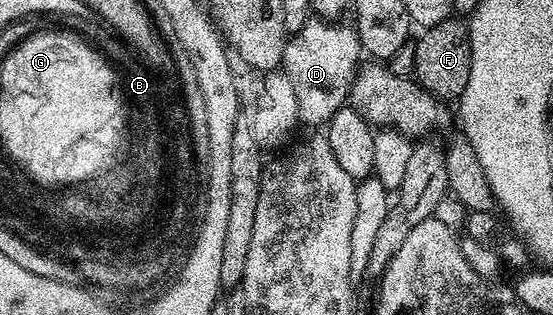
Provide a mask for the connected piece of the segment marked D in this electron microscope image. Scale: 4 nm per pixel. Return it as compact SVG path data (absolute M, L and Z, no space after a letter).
M310 20L285 43L280 69L294 89L300 121L309 126L328 123L329 117L346 105L349 89L357 78L360 58L363 58L356 29L352 25L337 25L341 24L333 20Z

